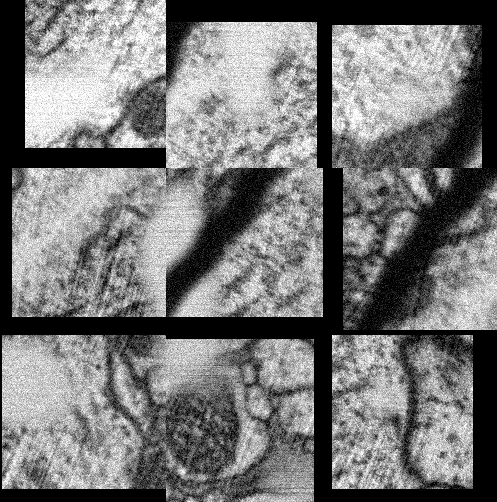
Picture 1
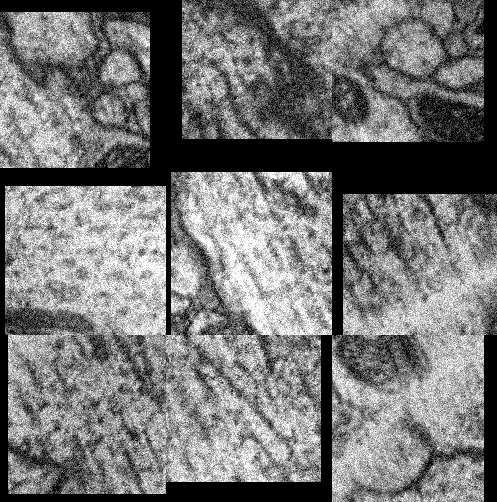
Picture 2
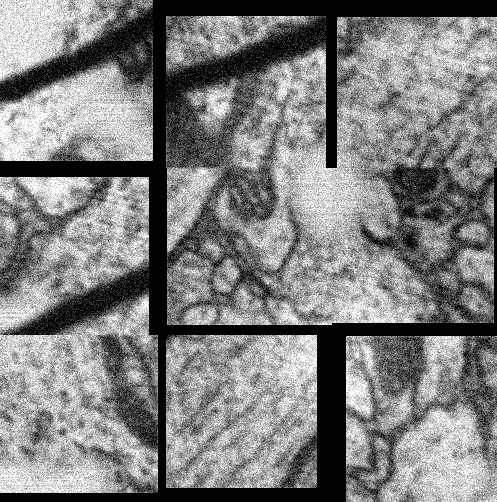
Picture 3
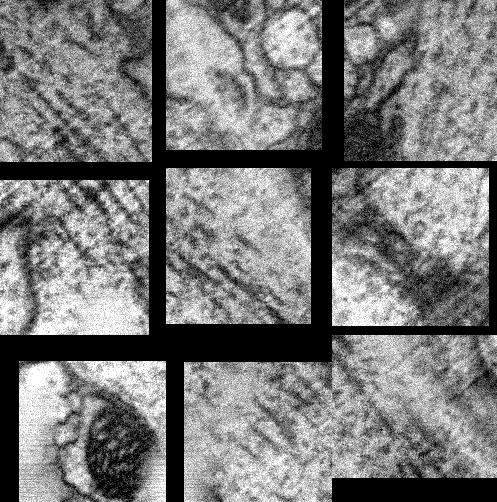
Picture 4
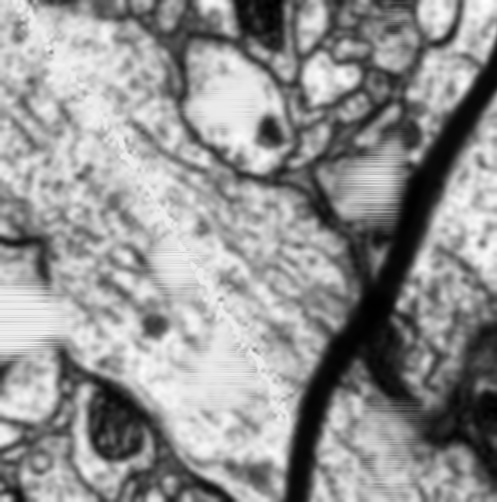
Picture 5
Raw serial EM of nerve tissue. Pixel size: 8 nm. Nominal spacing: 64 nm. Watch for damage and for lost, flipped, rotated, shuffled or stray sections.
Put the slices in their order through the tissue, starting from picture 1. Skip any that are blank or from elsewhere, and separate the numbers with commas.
1, 4, 2, 5, 3

